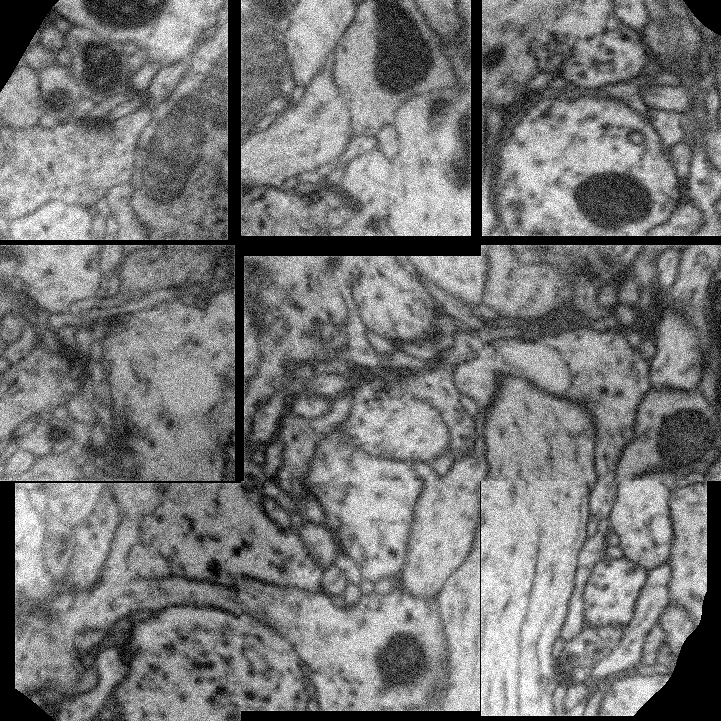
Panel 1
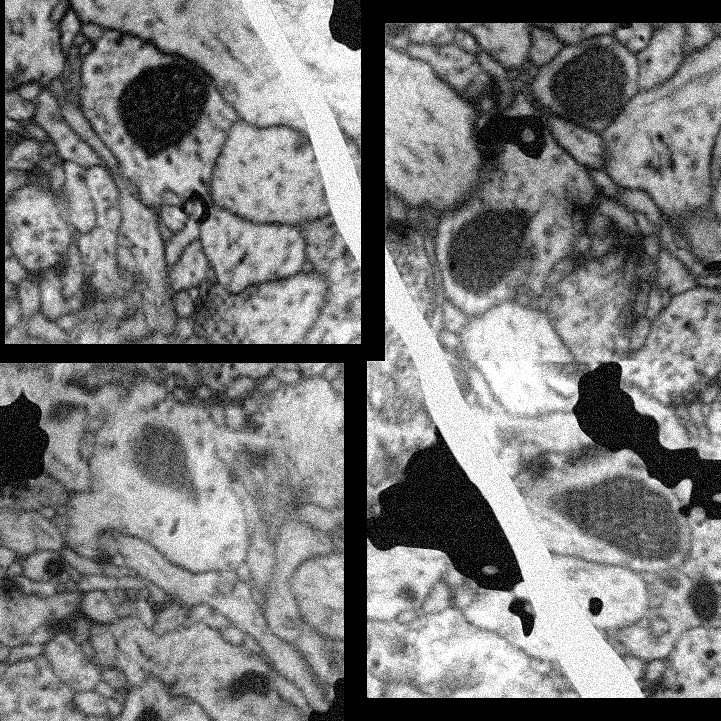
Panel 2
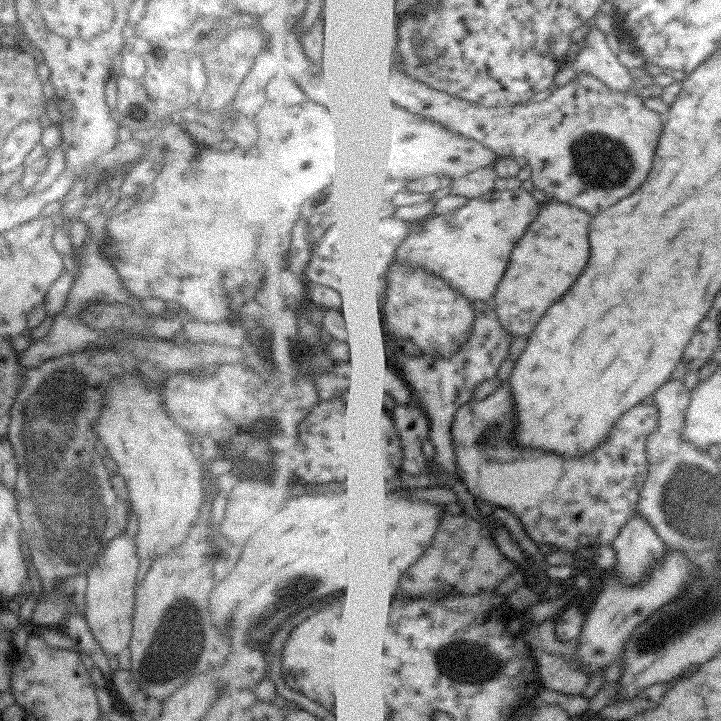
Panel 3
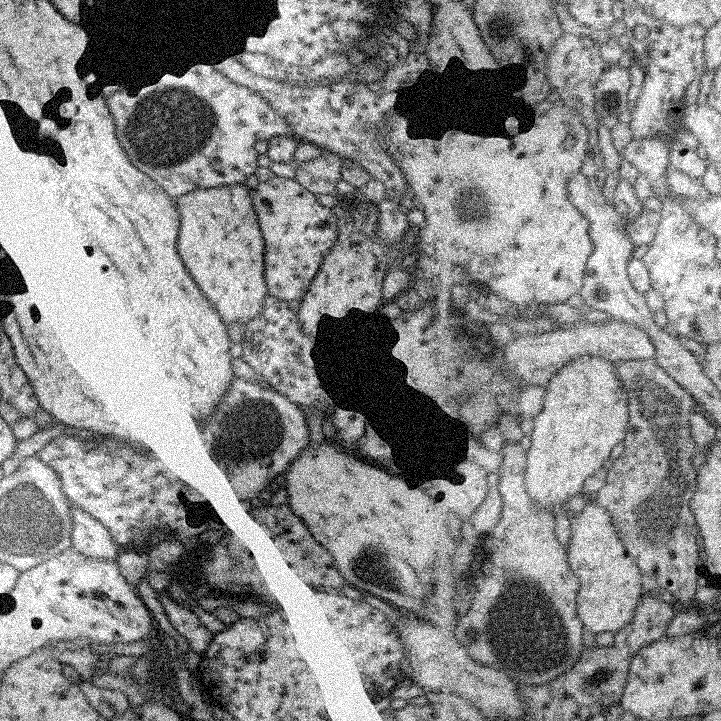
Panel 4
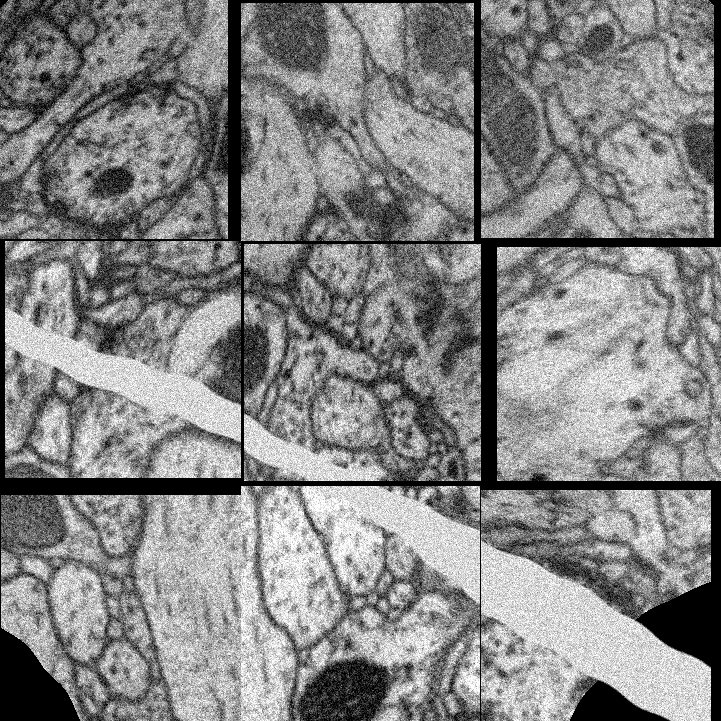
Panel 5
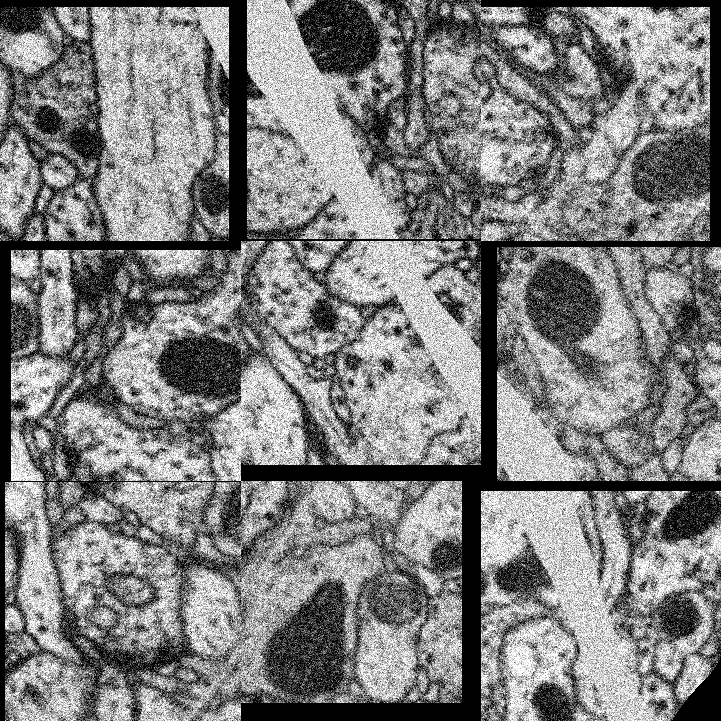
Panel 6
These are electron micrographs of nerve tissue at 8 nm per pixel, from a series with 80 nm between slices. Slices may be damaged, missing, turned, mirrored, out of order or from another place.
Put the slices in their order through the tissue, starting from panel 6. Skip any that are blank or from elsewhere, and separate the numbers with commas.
6, 2, 4, 5, 3, 1

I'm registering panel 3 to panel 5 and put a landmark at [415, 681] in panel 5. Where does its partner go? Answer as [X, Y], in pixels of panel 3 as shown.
[557, 115]

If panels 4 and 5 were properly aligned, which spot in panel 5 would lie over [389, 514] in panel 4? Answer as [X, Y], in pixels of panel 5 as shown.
[284, 196]

